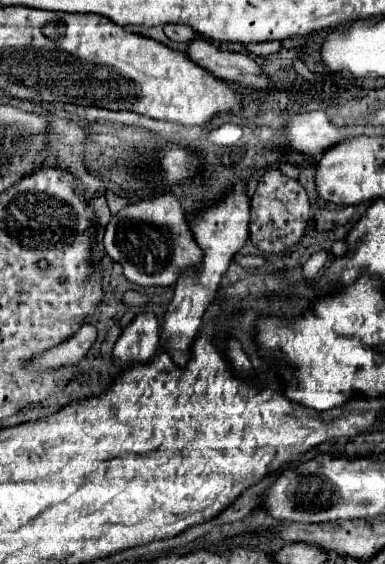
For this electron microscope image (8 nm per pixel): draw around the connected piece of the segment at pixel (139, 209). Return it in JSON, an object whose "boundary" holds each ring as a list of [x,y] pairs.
{"boundary":[[[163,193],[121,209],[105,227],[103,245],[107,255],[121,263],[123,275],[141,287],[171,287],[187,267],[201,267],[203,259],[203,251],[189,229],[185,209],[173,193]]]}

